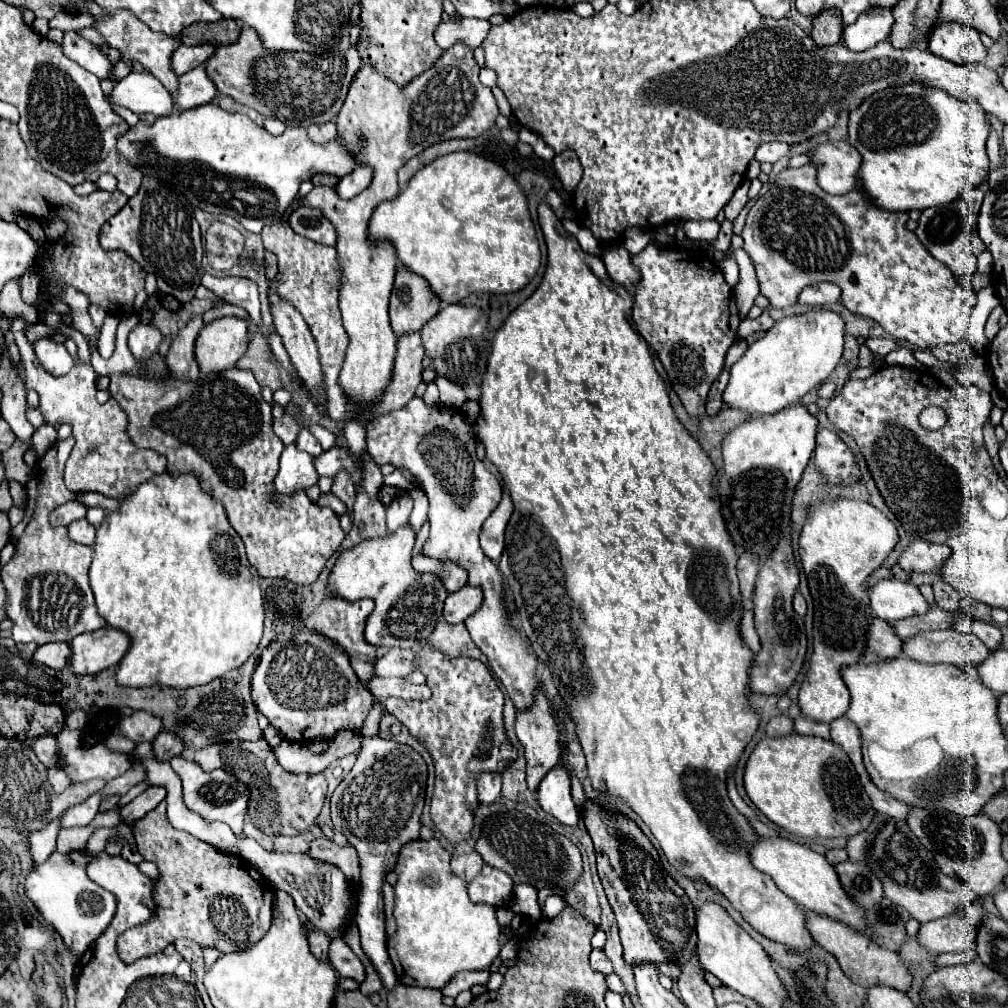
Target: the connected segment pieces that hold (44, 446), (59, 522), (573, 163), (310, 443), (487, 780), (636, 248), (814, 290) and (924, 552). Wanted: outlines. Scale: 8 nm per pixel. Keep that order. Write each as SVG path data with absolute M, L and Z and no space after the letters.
M44 425L40 427L36 433L34 433L34 439L32 439L32 449L34 453L40 457L44 457L44 453L56 443L56 429L52 425Z
M68 501L68 503L60 505L56 511L52 511L50 523L52 523L52 527L66 527L72 521L82 519L82 517L86 517L86 507L76 501Z
M564 151L554 157L554 169L556 169L556 175L558 175L562 187L568 193L574 193L574 187L578 187L578 183L582 179L582 165L580 165L578 157L572 151Z
M302 429L300 431L300 435L298 435L298 439L296 439L296 447L300 449L300 451L306 451L306 453L310 453L310 455L314 455L314 457L318 457L324 449L320 447L320 443L312 437L312 433L308 431L308 429Z
M482 773L478 777L478 797L484 805L492 805L500 799L502 795L502 779L500 775L490 775L490 773Z
M637 227L626 229L624 233L624 246L632 255L640 253L651 241L651 232Z
M816 283L800 291L798 303L804 307L826 307L838 303L840 287L834 283Z
M914 539L900 555L898 565L904 571L912 571L912 573L932 571L932 569L938 569L942 561L948 559L948 555L950 555L950 549L946 545L934 545L924 539Z

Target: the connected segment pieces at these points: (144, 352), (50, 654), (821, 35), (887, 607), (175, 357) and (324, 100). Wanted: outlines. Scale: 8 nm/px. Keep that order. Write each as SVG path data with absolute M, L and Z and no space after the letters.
M140 323L140 325L130 333L128 345L130 345L130 351L132 351L132 355L136 357L136 361L146 363L148 359L152 359L152 357L156 355L160 341L162 341L162 335L160 335L160 331L158 331L156 327Z
M46 643L46 645L40 645L36 651L34 651L34 661L36 663L42 663L42 665L48 665L52 669L64 669L64 665L68 663L68 657L70 657L70 647L68 643Z
M824 9L812 21L812 39L816 45L836 45L842 37L842 15L838 9Z
M894 577L880 579L870 589L870 605L874 617L884 621L924 615L928 611L928 603L924 601L920 589L912 583L904 583Z
M194 317L172 341L172 347L166 357L166 367L172 379L194 381L200 377L200 369L194 361L194 341L202 329L202 317Z
M244 27L238 41L218 47L204 67L208 67L208 79L216 83L216 89L236 103L252 107L264 117L290 123L290 127L310 127L328 123L338 115L350 81L360 67L360 57L354 49L320 51L320 55L268 51L260 45L258 35L250 27Z

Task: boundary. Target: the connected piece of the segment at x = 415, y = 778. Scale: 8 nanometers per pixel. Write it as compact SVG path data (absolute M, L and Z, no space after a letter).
M364 737L356 765L342 779L332 795L332 823L336 831L342 831L348 843L358 851L362 877L358 885L358 911L356 925L360 929L362 951L378 971L384 991L396 985L394 967L386 951L384 933L384 903L382 903L382 881L384 875L394 869L398 851L404 843L418 839L420 813L424 807L426 793L426 763L408 745L392 739Z

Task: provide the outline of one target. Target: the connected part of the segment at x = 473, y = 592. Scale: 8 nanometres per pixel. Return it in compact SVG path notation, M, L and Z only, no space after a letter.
M462 587L456 593L450 593L444 603L444 619L448 623L464 623L466 617L470 617L482 603L482 589L478 587Z

